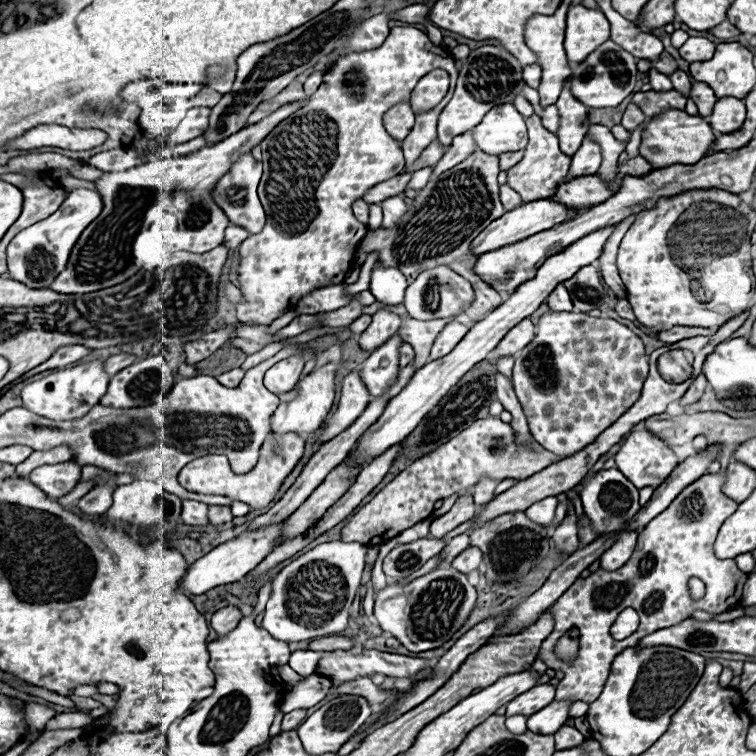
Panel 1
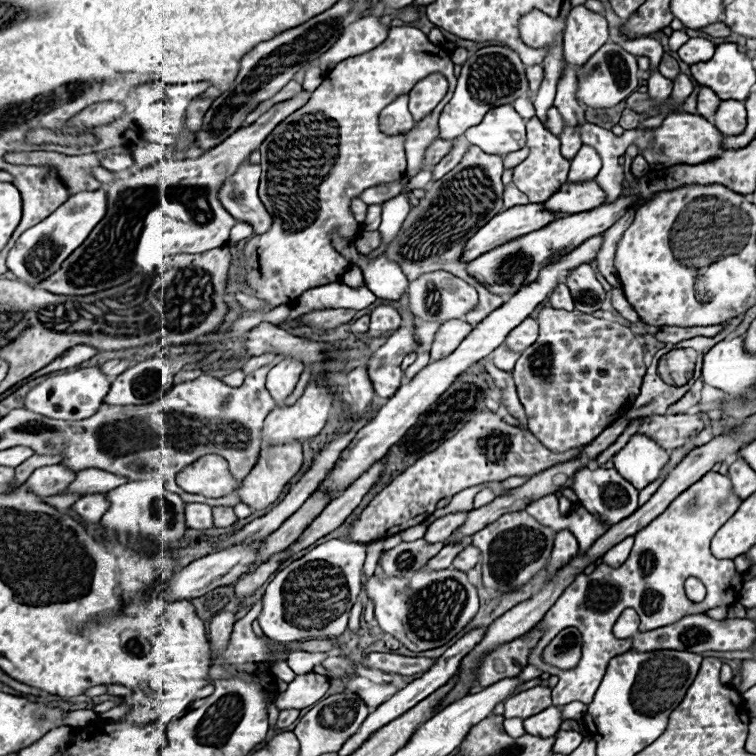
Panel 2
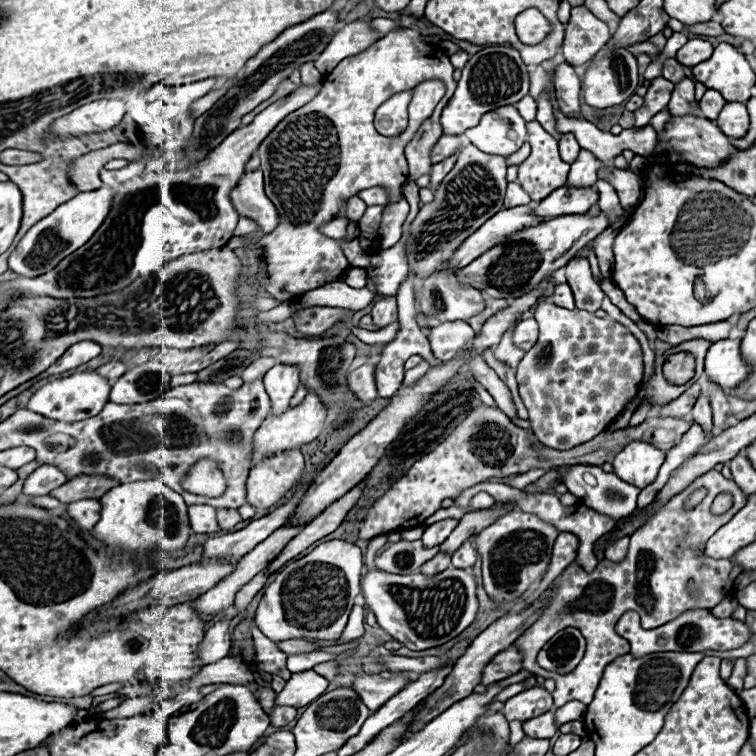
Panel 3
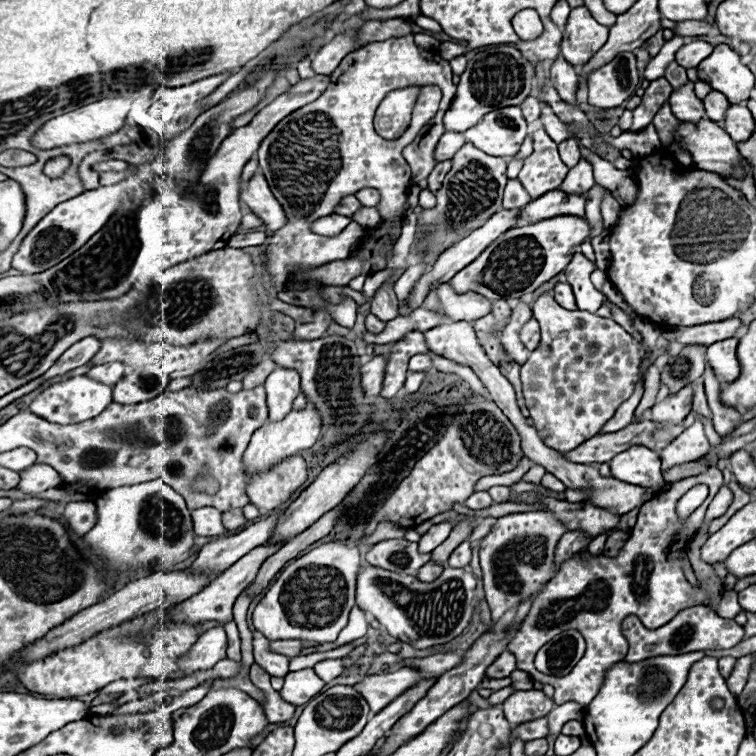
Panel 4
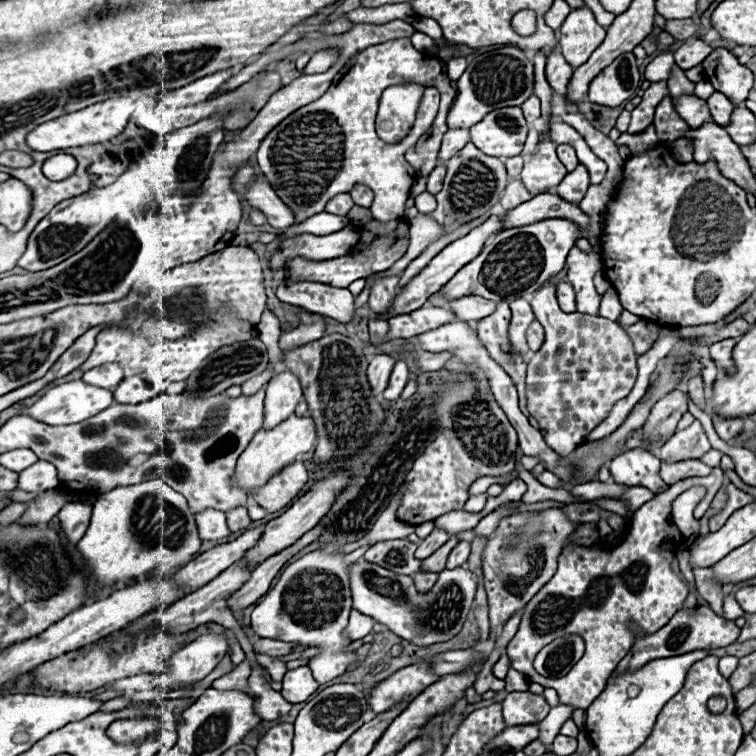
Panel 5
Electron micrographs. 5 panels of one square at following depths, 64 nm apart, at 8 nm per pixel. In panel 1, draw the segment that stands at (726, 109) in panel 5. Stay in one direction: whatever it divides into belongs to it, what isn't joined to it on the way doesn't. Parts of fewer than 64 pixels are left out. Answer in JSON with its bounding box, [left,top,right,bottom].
[688,80,718,118]

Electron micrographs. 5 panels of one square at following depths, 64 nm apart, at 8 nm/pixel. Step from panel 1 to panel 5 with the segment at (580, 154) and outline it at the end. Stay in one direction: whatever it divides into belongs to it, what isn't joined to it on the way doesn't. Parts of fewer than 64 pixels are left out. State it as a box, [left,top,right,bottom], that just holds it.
[558,164,590,202]

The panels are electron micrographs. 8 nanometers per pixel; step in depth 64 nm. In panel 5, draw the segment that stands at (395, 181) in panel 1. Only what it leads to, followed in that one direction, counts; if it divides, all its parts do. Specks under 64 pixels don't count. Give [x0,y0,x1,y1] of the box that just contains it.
[350,186,374,208]

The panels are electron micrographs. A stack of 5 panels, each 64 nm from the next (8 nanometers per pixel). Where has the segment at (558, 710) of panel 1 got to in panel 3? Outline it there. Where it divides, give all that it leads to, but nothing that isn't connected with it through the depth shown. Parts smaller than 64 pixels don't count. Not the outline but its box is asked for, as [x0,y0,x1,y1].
[524,710,558,738]

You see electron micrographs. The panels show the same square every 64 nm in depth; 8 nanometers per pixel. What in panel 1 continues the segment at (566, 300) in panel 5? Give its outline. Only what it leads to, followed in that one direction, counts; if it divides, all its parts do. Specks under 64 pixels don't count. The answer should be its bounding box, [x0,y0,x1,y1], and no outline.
[546,284,572,312]

